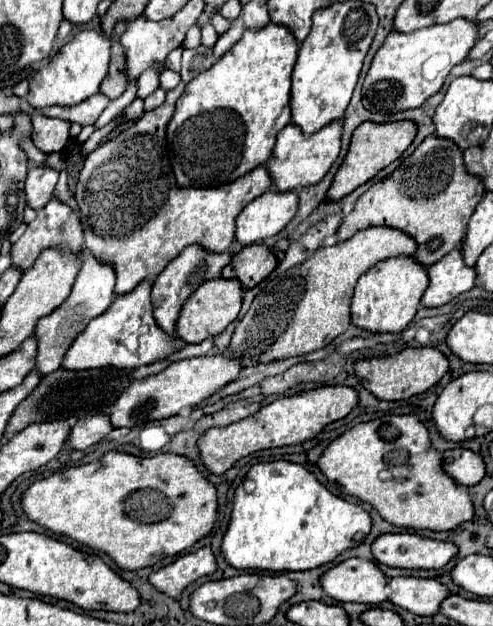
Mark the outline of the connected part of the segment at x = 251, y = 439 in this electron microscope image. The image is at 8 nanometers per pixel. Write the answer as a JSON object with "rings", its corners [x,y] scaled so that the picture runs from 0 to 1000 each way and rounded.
{"rings":[[[647,617],[623,626],[606,626],[586,636],[562,636],[558,642],[533,649],[513,665],[501,665],[477,677],[452,684],[424,684],[400,703],[400,719],[416,748],[432,757],[452,757],[485,732],[562,712],[611,709],[631,696],[647,693],[667,674],[700,668],[724,645],[724,626],[708,617]]]}

